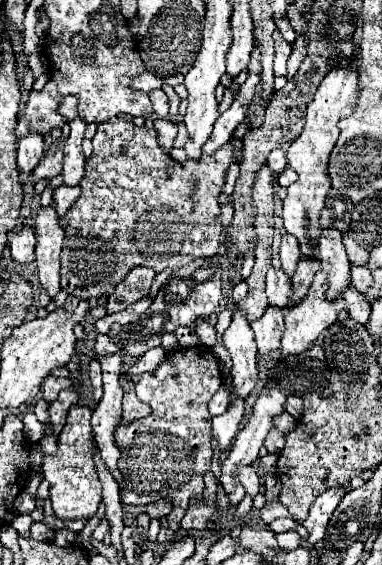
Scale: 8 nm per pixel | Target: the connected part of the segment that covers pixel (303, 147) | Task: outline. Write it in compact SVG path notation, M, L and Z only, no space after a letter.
M352 58L346 64L340 64L338 68L330 70L326 78L322 80L314 100L310 102L306 110L306 124L302 134L290 144L286 152L288 166L296 170L298 180L288 186L288 196L284 198L284 210L282 210L282 220L284 228L288 234L296 236L300 242L300 252L302 258L312 258L316 252L316 244L320 238L320 212L324 208L324 200L332 188L330 176L328 176L328 160L330 152L336 146L338 140L338 120L344 116L350 116L354 106L356 106L356 96L358 96L358 70L356 70L356 60Z

